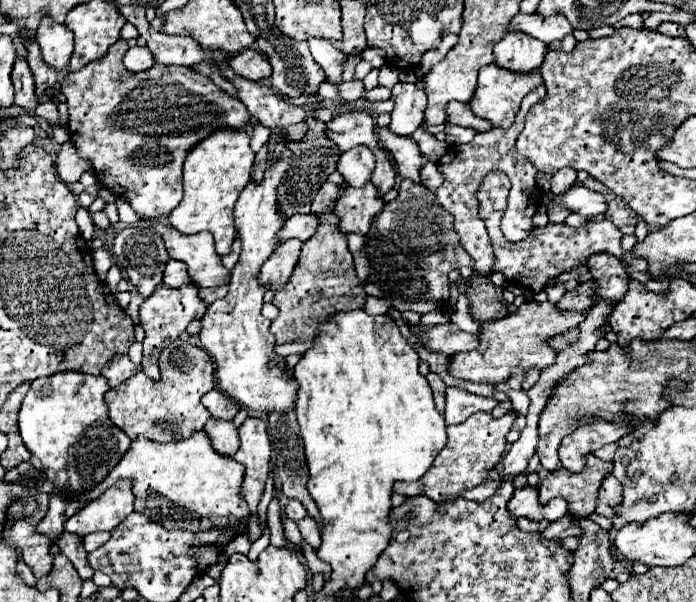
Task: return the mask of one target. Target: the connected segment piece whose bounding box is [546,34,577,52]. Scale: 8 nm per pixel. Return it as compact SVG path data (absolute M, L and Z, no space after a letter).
M573 34L567 35L564 39L560 41L553 41L552 43L546 44L547 51L552 50L562 50L565 52L570 52L575 47L577 41Z

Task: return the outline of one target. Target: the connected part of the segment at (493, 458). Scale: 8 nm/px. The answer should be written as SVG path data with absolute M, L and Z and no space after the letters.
M478 411L460 425L448 425L448 443L434 459L432 469L414 483L396 481L394 493L400 493L404 497L428 495L432 501L446 503L456 499L462 491L468 491L480 485L488 477L488 471L494 469L494 465L502 459L506 451L506 433L510 431L512 423L514 423L512 413L506 413L500 419L494 419L490 413Z

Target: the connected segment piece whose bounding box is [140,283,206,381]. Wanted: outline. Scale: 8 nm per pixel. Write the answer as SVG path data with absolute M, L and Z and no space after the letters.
M186 283L178 289L170 289L166 285L160 285L148 299L144 299L144 303L140 305L140 325L146 331L146 339L144 339L144 359L142 359L142 371L158 381L160 371L158 371L158 355L164 347L168 347L180 333L186 331L186 327L194 321L194 319L202 319L202 315L206 313L206 303L198 297L198 287L194 283Z

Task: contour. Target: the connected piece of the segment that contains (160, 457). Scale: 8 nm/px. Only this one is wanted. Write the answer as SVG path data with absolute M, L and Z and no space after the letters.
M204 431L176 443L154 443L146 437L138 437L132 441L122 461L108 473L106 481L96 485L82 499L92 501L120 477L130 477L134 481L132 491L136 497L134 511L150 517L154 523L168 529L234 529L234 533L238 533L238 529L248 531L252 517L246 499L242 497L244 471L246 469L242 469L242 465L238 465L232 457L214 451L210 437Z

